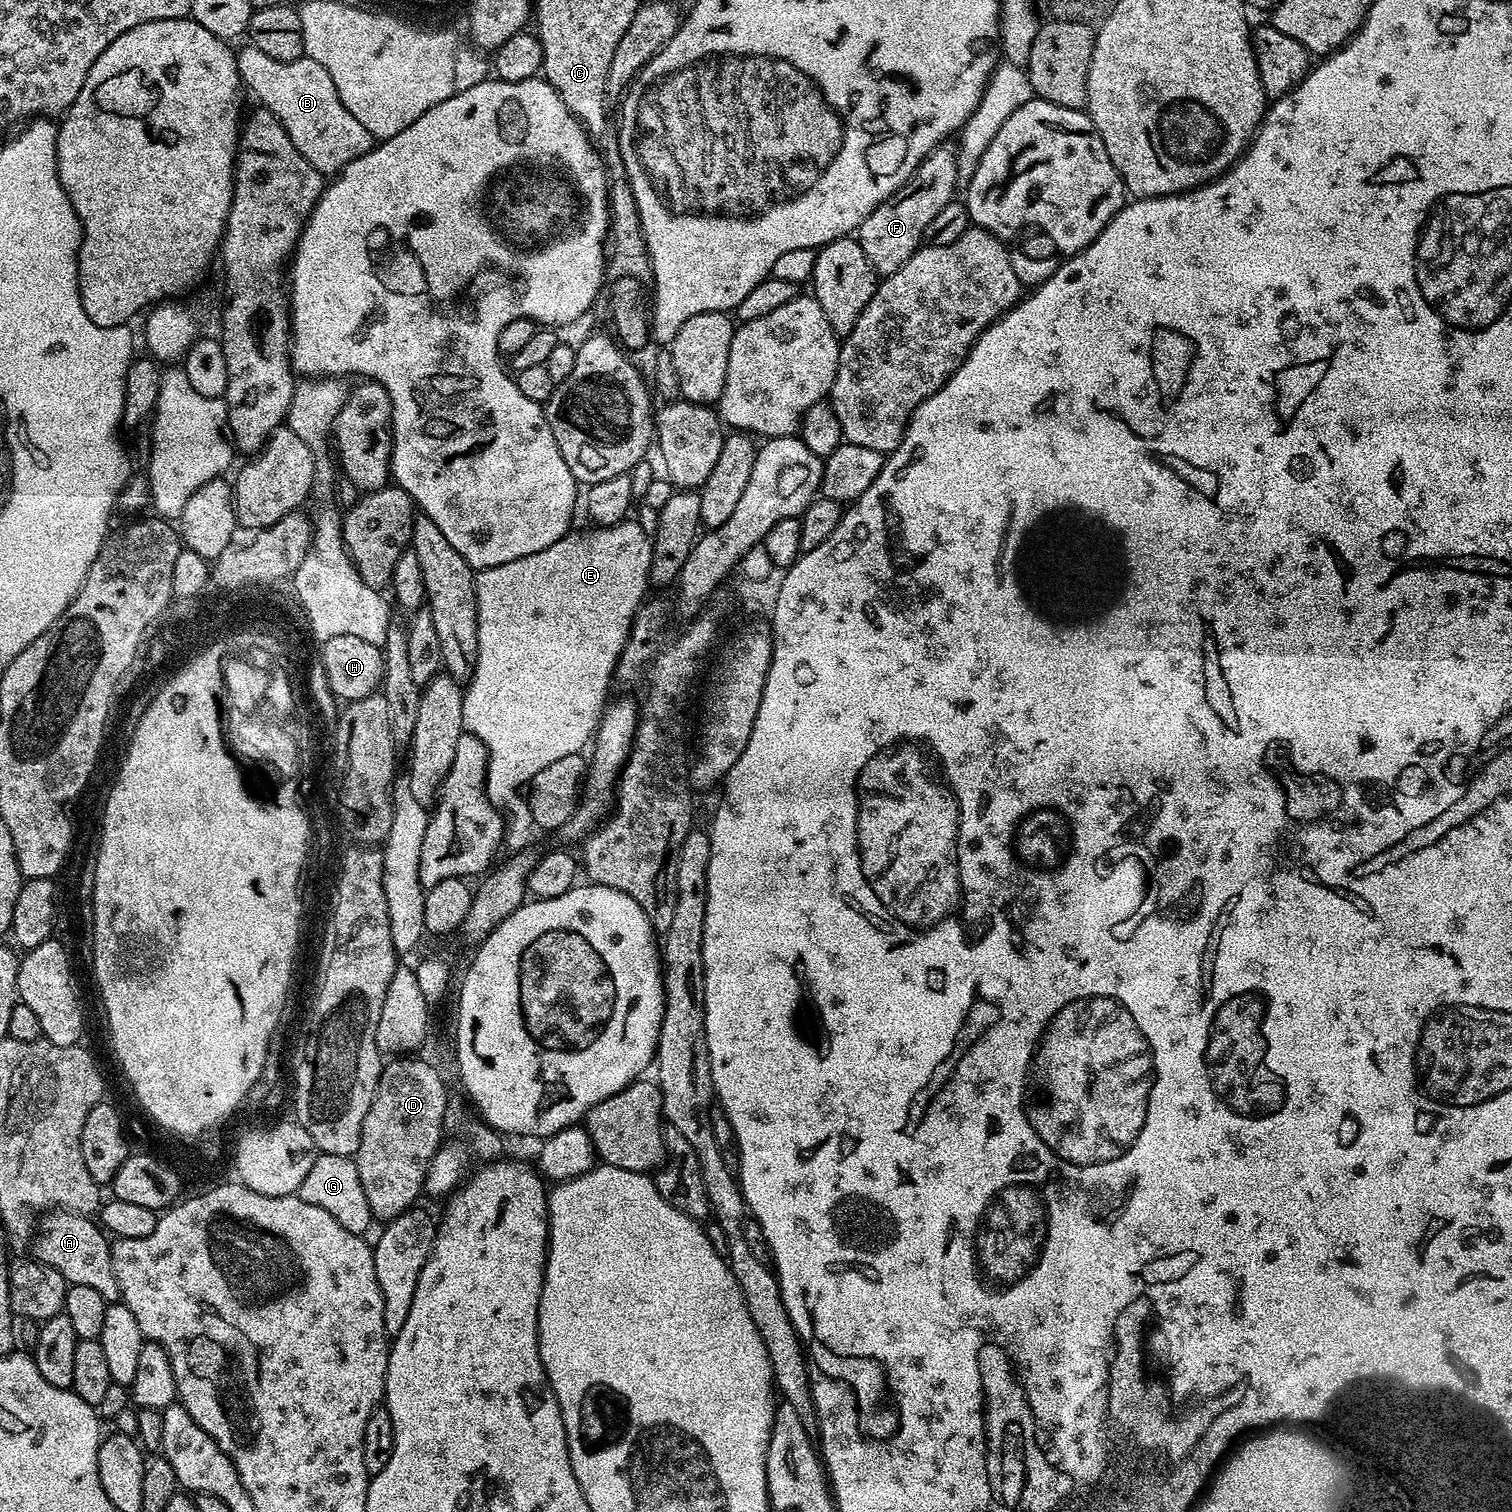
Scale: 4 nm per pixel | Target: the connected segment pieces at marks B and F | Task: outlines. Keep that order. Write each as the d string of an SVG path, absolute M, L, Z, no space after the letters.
M245 46L244 49L236 52L236 65L247 91L249 88L260 99L259 103L276 115L278 122L282 122L286 134L290 134L290 142L298 146L298 154L302 154L302 158L306 158L306 162L310 162L310 166L314 166L314 170L318 170L325 178L335 177L350 162L366 155L374 147L374 139L370 131L366 130L342 104L333 79L318 62L307 58L294 62L278 62L278 58L270 58L270 54L262 54L262 50Z
M952 146L935 148L917 168L911 178L896 191L895 197L885 200L875 210L868 213L860 223L858 239L862 246L862 254L876 271L877 277L892 276L911 256L924 244L924 231L930 218L936 217L957 195L958 166L956 165L956 150Z

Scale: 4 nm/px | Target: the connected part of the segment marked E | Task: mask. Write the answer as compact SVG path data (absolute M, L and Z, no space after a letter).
M635 518L623 520L621 524L615 524L613 528L600 528L592 530L596 532L569 531L554 546L546 550L538 550L538 554L526 554L526 558L514 558L514 562L506 562L502 566L493 568L481 568L475 573L476 581L476 667L473 668L470 679L467 681L462 702L462 722L464 731L469 736L478 738L482 746L488 751L488 771L486 773L486 791L488 801L499 808L506 817L504 829L505 849L515 854L531 849L532 832L534 825L532 815L528 809L528 801L522 795L522 789L531 785L534 774L538 770L546 770L550 762L558 762L566 754L581 754L589 747L596 731L596 725L600 723L600 713L606 707L608 683L613 683L616 663L620 660L622 650L626 646L632 630L632 619L640 611L645 603L644 591L650 588L648 571L652 561L652 536L642 530L642 526Z

